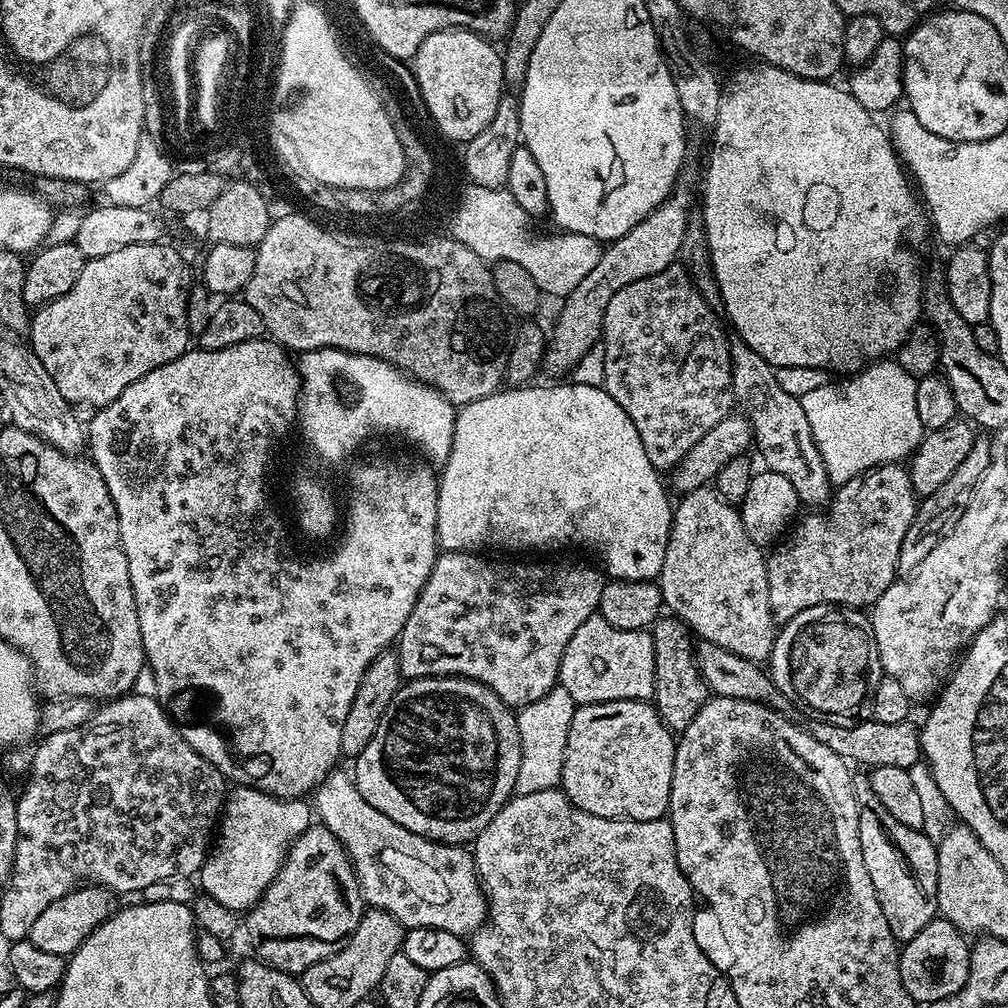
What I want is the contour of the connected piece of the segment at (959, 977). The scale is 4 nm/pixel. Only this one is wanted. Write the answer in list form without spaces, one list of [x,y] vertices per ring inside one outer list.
[[[937,918],[918,930],[918,934],[914,934],[914,938],[907,940],[900,948],[902,986],[906,986],[906,994],[910,994],[917,1005],[931,1006],[942,998],[950,998],[950,994],[958,994],[958,990],[966,986],[972,950],[969,941],[964,940],[967,940],[965,933],[948,920]]]

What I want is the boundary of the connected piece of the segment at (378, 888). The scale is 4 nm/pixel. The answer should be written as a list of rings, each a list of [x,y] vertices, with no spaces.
[[[340,771],[331,772],[316,789],[314,812],[320,815],[317,816],[319,823],[328,828],[330,834],[334,834],[334,838],[338,838],[341,846],[348,851],[365,905],[390,914],[405,929],[434,926],[438,930],[450,930],[450,934],[467,937],[483,926],[488,919],[488,897],[476,874],[473,853],[467,847],[428,840],[425,836],[406,830],[406,826],[398,826],[394,818],[386,818],[386,814],[374,810],[374,806],[362,798],[355,779],[349,773],[347,776]]]

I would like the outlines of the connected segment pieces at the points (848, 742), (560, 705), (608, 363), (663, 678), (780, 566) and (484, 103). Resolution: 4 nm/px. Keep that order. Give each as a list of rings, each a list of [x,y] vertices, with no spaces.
[[[869,718],[850,726],[834,726],[821,720],[812,720],[810,731],[814,738],[818,738],[818,742],[822,742],[822,746],[830,746],[834,754],[838,754],[853,765],[868,764],[869,769],[882,766],[898,766],[908,769],[922,760],[920,728],[912,723],[911,719],[902,722],[878,722]]]
[[[557,686],[542,694],[538,702],[530,702],[516,712],[516,725],[522,746],[522,762],[518,762],[515,795],[534,794],[538,790],[550,790],[560,784],[570,734],[570,722],[574,722],[577,707],[574,698],[570,698],[569,692]]]
[[[679,263],[622,286],[606,306],[602,333],[602,387],[614,402],[618,402],[618,406],[622,406],[622,410],[626,410],[626,414],[630,414],[630,422],[634,422],[634,430],[638,430],[642,446],[646,446],[646,458],[650,458],[658,470],[675,468],[686,454],[690,454],[690,450],[694,450],[694,446],[698,446],[698,442],[702,442],[709,430],[714,430],[714,426],[733,411],[730,340],[724,337],[725,325],[718,312],[716,317],[716,312],[717,309],[702,298],[687,267]]]
[[[671,614],[661,615],[650,629],[654,642],[654,694],[652,700],[660,721],[679,734],[694,722],[698,710],[710,698],[702,674],[696,668],[694,636],[687,624]]]
[[[900,462],[879,464],[839,485],[823,514],[808,514],[796,529],[793,527],[771,549],[772,556],[770,552],[767,562],[772,615],[783,622],[819,604],[839,604],[861,610],[875,604],[877,598],[898,579],[898,550],[902,550],[902,538],[906,538],[906,530],[910,530],[910,522],[914,522],[917,507],[912,473]]]
[[[442,28],[418,46],[410,61],[420,99],[428,107],[436,128],[448,140],[472,140],[494,118],[500,97],[505,95],[504,57],[497,45],[466,28]]]

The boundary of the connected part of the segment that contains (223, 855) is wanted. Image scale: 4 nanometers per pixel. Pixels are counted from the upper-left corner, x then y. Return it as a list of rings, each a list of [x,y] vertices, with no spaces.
[[[233,787],[224,801],[214,847],[198,873],[207,896],[237,914],[251,910],[280,873],[292,844],[310,826],[310,808],[304,803],[300,798],[281,798],[257,788]]]

